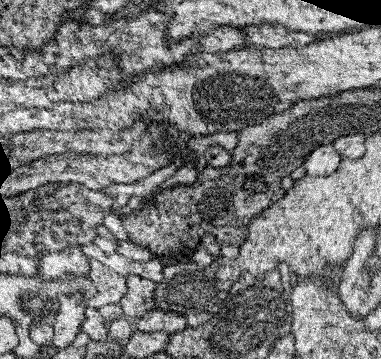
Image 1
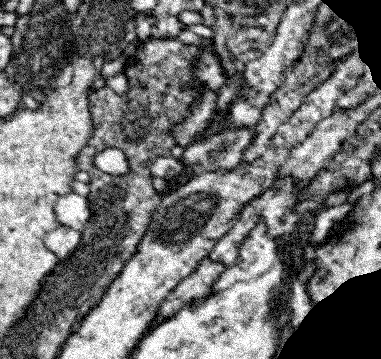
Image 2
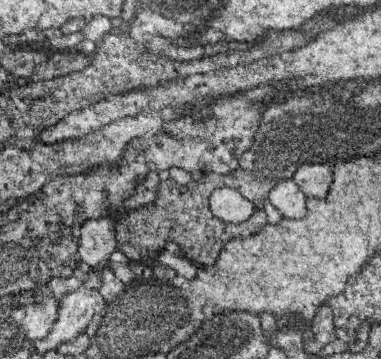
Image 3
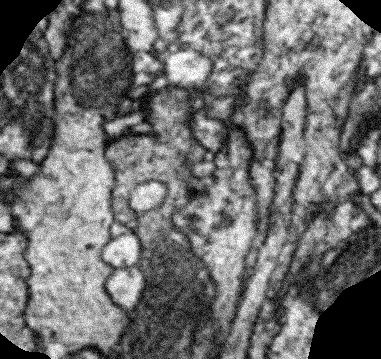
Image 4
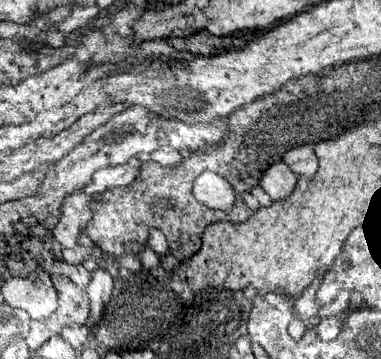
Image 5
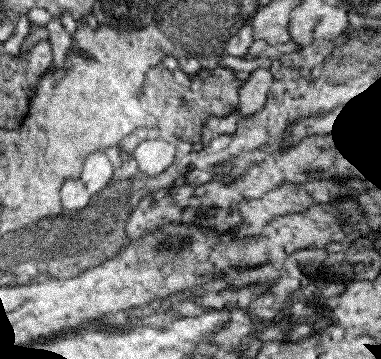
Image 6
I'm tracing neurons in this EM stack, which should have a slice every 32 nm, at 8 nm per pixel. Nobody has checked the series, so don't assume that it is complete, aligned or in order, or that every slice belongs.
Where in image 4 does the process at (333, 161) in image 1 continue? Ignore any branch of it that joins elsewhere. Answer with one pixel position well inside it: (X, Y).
(124, 251)

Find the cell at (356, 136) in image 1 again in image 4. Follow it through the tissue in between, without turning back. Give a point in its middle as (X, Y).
(125, 288)

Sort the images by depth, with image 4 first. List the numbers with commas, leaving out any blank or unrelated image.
4, 3, 6, 5, 2, 1

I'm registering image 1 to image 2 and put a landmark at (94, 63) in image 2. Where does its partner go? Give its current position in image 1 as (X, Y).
(214, 272)

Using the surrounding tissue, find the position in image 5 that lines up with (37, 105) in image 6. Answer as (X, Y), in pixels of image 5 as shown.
(337, 247)

